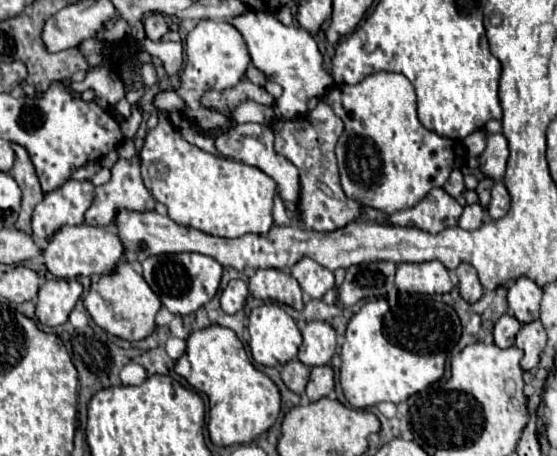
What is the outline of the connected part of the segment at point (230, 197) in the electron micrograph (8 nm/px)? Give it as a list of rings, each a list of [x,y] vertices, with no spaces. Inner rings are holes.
[[[159,114],[159,118],[161,120],[157,128],[149,130],[145,136],[145,146],[141,150],[141,176],[153,198],[167,206],[169,218],[179,226],[191,226],[219,238],[241,238],[247,232],[265,234],[267,230],[271,230],[273,196],[277,192],[275,180],[269,178],[265,172],[261,172],[259,168],[249,166],[245,162],[237,162],[237,160],[225,162],[223,158],[199,150],[197,146],[183,140],[181,134],[165,120],[163,114]]]

